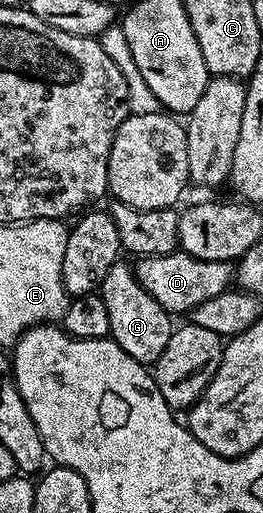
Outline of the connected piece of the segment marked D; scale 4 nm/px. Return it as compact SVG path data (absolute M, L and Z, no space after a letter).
M184 252L147 254L138 257L136 262L137 283L147 288L147 292L151 292L156 302L173 316L181 313L184 315L203 300L211 300L211 296L219 296L219 292L230 289L235 278L235 270L230 263L219 260L199 260Z

